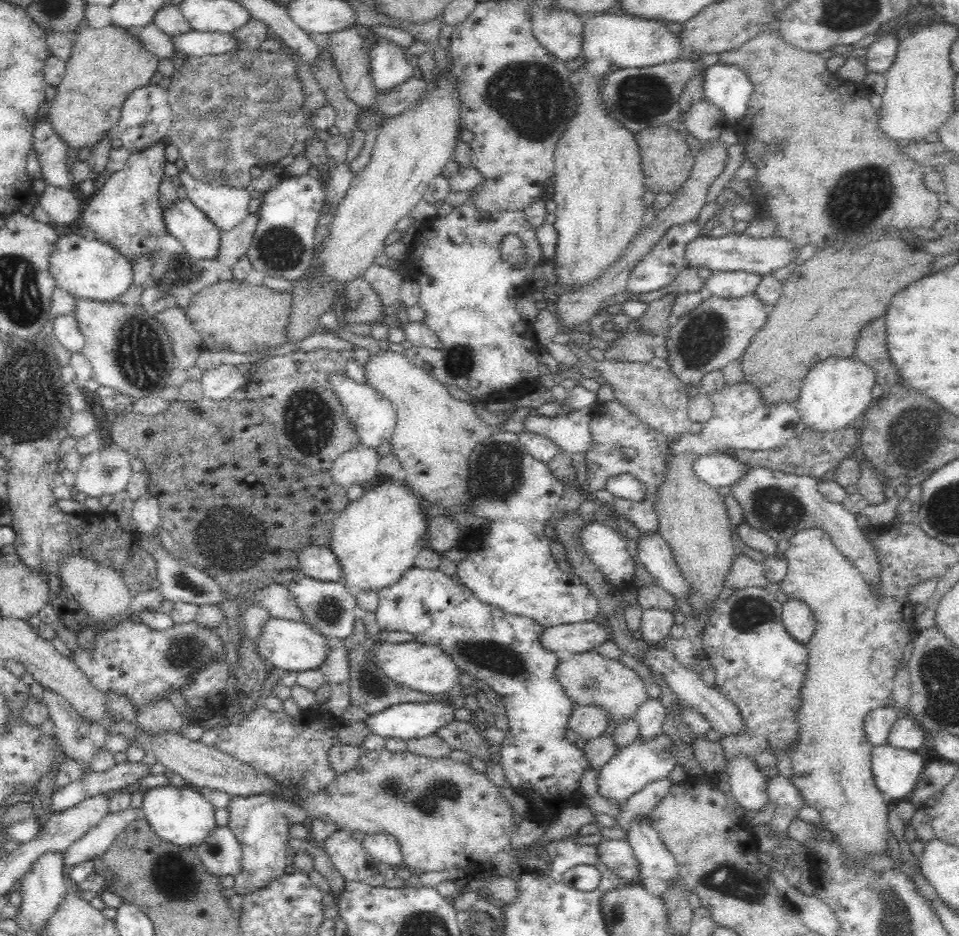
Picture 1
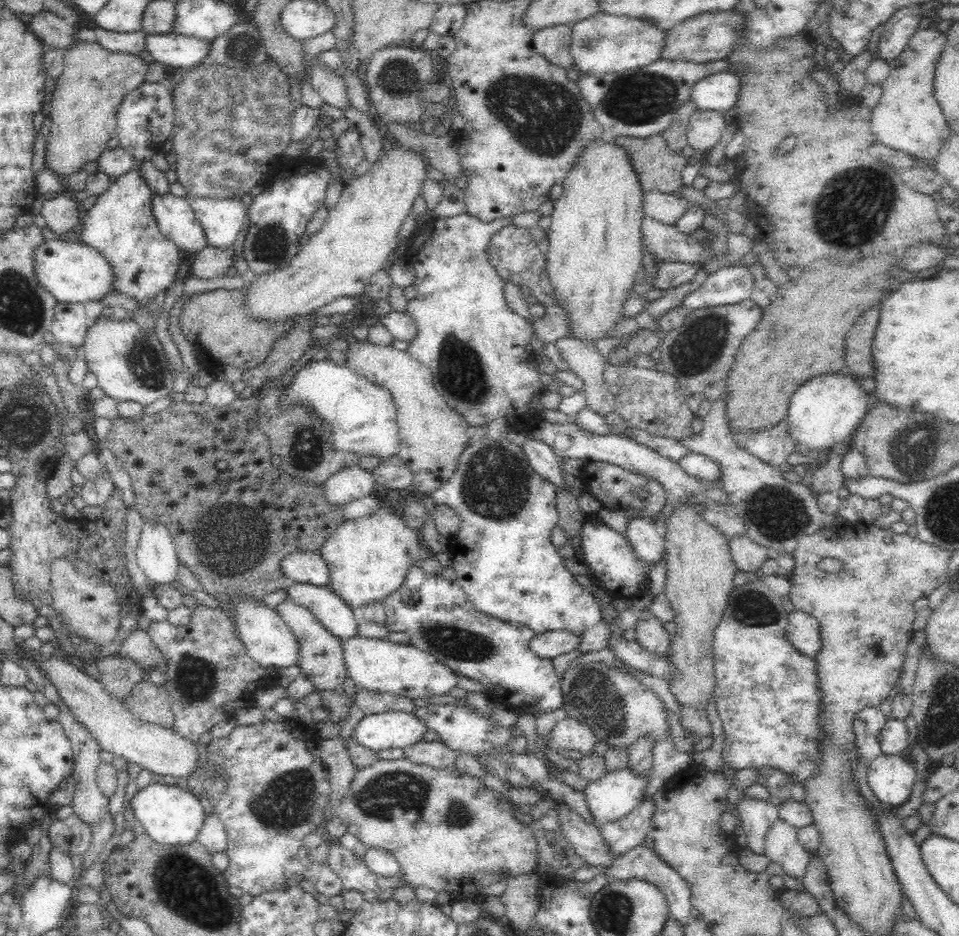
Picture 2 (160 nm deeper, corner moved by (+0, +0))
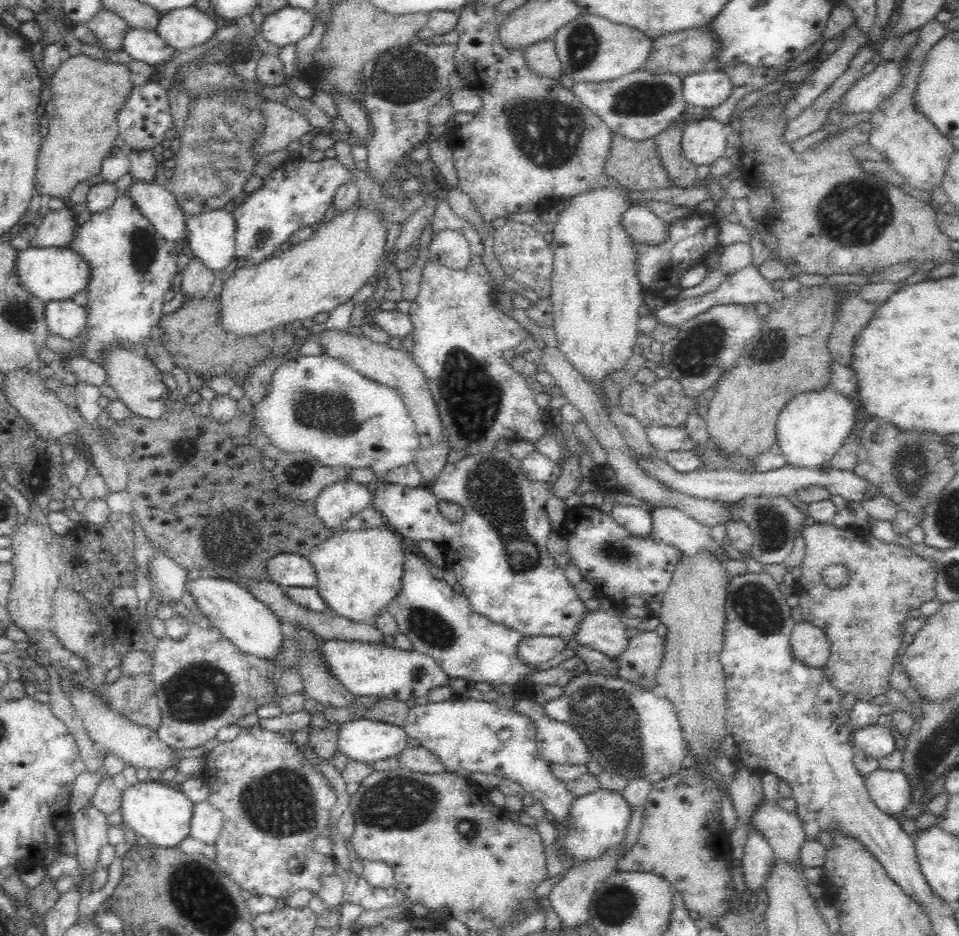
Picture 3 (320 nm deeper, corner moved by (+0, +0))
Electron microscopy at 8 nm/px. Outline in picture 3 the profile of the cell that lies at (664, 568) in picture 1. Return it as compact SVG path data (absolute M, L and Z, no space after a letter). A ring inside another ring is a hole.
M615 503L608 515L634 536L651 536L652 521L649 509L643 509L640 505Z

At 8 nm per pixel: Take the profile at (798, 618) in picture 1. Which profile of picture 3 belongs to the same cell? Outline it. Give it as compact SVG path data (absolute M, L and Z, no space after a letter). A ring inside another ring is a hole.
M805 621L795 624L791 647L796 660L812 668L822 669L831 653L829 638L820 628Z

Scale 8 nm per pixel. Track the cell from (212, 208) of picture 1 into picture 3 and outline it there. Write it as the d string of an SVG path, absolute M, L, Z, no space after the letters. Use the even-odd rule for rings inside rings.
M230 207L192 215L184 220L191 258L200 259L200 263L215 276L228 273L235 258L236 223Z

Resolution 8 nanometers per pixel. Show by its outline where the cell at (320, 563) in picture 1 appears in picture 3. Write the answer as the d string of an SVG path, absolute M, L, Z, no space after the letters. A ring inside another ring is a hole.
M282 553L266 562L268 580L283 587L314 587L316 571L305 556Z

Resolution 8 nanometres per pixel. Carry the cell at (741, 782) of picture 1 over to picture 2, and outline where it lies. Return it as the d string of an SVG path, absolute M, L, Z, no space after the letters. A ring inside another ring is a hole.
M742 795L738 803L742 827L746 834L747 848L756 855L765 855L766 832L768 828L779 818L778 807L768 800L756 800Z

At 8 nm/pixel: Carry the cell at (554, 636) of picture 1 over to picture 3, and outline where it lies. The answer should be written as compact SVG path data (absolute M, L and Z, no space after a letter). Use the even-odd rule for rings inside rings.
M557 636L523 637L516 646L516 655L526 665L540 665L566 648L564 639Z

